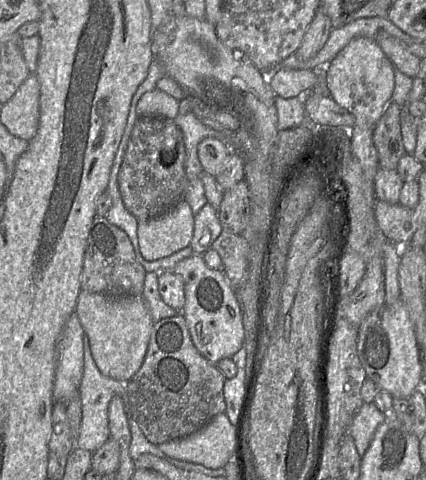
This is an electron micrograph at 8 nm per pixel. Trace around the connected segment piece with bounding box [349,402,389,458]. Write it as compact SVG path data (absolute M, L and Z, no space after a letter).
M373 402L362 404L349 430L349 435L353 438L361 458L365 455L377 428L384 422L387 414L389 413L381 411Z

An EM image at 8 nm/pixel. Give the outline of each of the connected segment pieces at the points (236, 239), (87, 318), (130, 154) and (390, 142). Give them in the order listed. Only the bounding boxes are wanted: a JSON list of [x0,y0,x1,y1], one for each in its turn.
[[210,230,249,289],[74,290,153,383],[118,117,186,221],[373,101,406,170]]

